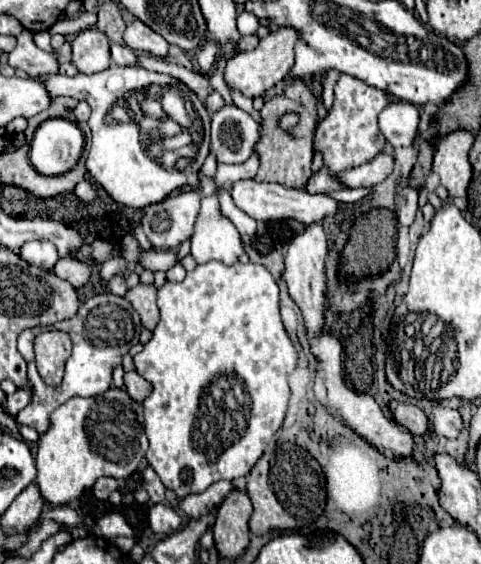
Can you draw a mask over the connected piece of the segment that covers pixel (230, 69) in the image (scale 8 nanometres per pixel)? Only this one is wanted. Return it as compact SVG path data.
M276 28L268 36L260 40L256 50L240 52L228 58L224 68L224 82L230 90L242 92L246 98L258 98L266 90L274 88L294 66L294 44L296 44L296 30L292 28Z

